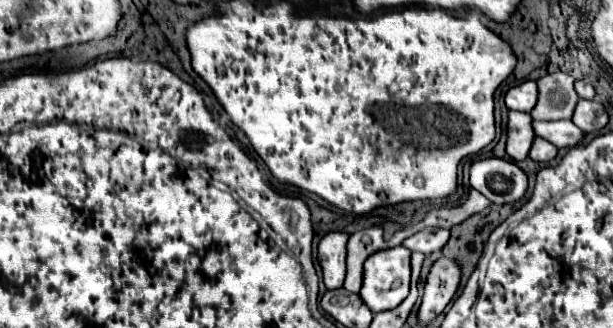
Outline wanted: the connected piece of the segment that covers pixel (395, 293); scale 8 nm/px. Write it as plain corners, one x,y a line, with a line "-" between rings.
392,247
378,251
364,263
364,283
360,289
362,301
374,311
398,307
410,289
410,253
408,249

